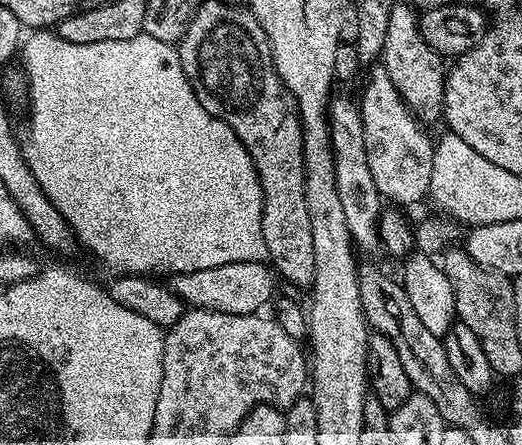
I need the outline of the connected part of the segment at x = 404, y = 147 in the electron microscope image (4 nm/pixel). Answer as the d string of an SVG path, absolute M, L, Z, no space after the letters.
M377 64L370 70L373 71L369 74L369 83L359 97L367 165L371 168L371 177L374 178L375 188L379 188L382 199L389 201L390 198L393 201L390 203L406 208L405 206L428 195L435 142L432 137L429 139L429 134L425 131L428 129L405 106L399 89L392 84L391 76L387 76L387 68Z

